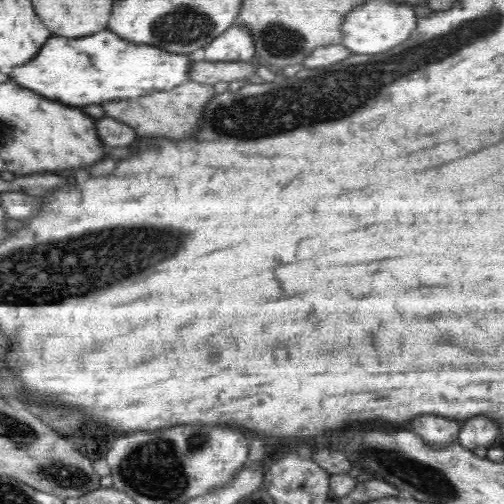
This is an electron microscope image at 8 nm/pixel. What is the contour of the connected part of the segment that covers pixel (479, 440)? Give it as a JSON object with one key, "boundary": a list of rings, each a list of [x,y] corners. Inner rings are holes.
{"boundary":[[[474,416],[464,422],[460,436],[458,436],[458,440],[460,440],[458,443],[470,451],[476,446],[489,448],[498,444],[492,440],[498,434],[500,434],[500,428],[494,420],[490,420],[486,416]]]}

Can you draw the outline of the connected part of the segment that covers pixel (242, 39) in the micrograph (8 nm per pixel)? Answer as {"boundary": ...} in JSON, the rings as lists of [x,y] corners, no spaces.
{"boundary":[[[234,24],[230,30],[217,35],[205,48],[205,58],[216,62],[248,62],[256,55],[253,39],[248,29]]]}

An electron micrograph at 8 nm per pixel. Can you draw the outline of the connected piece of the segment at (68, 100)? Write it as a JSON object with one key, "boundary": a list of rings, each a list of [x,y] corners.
{"boundary":[[[101,30],[76,39],[54,35],[28,62],[12,66],[8,76],[9,80],[42,97],[81,108],[88,104],[100,105],[109,99],[136,99],[156,90],[168,90],[189,80],[190,68],[192,60],[187,54],[134,45],[112,34],[111,30]]]}

